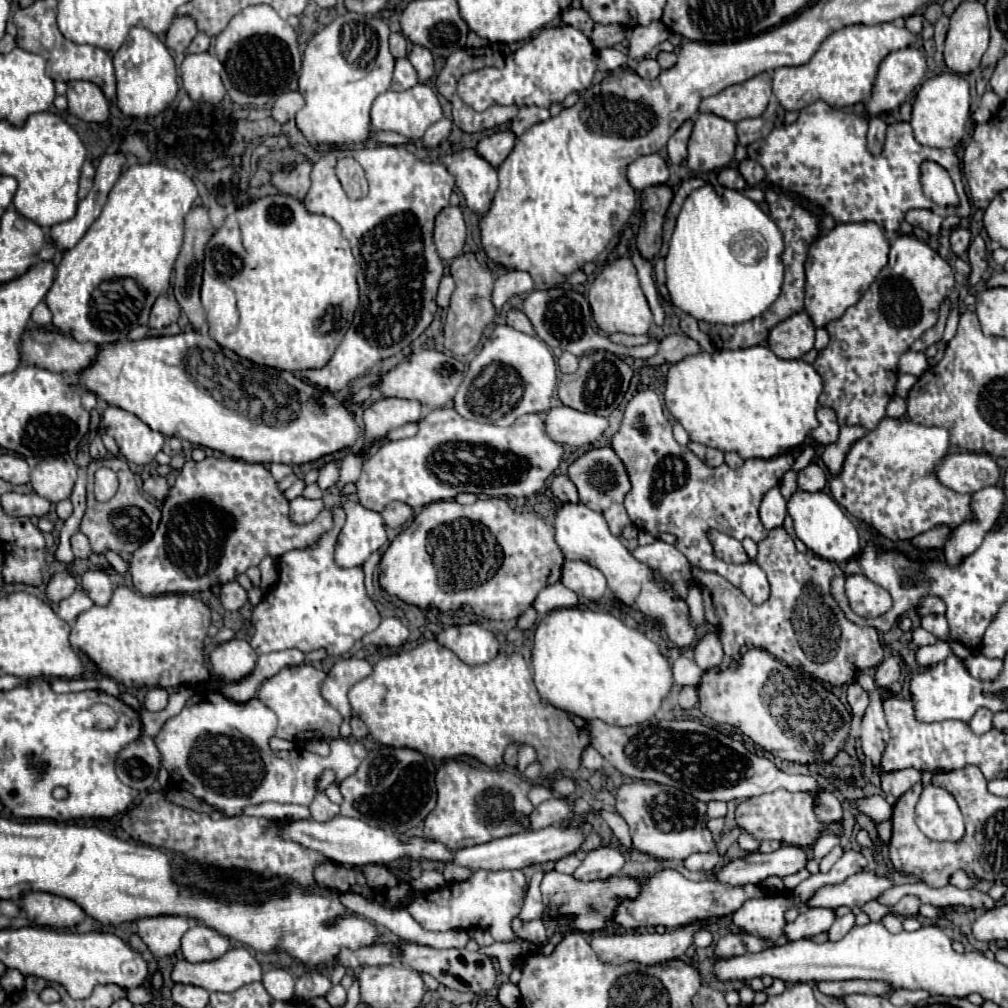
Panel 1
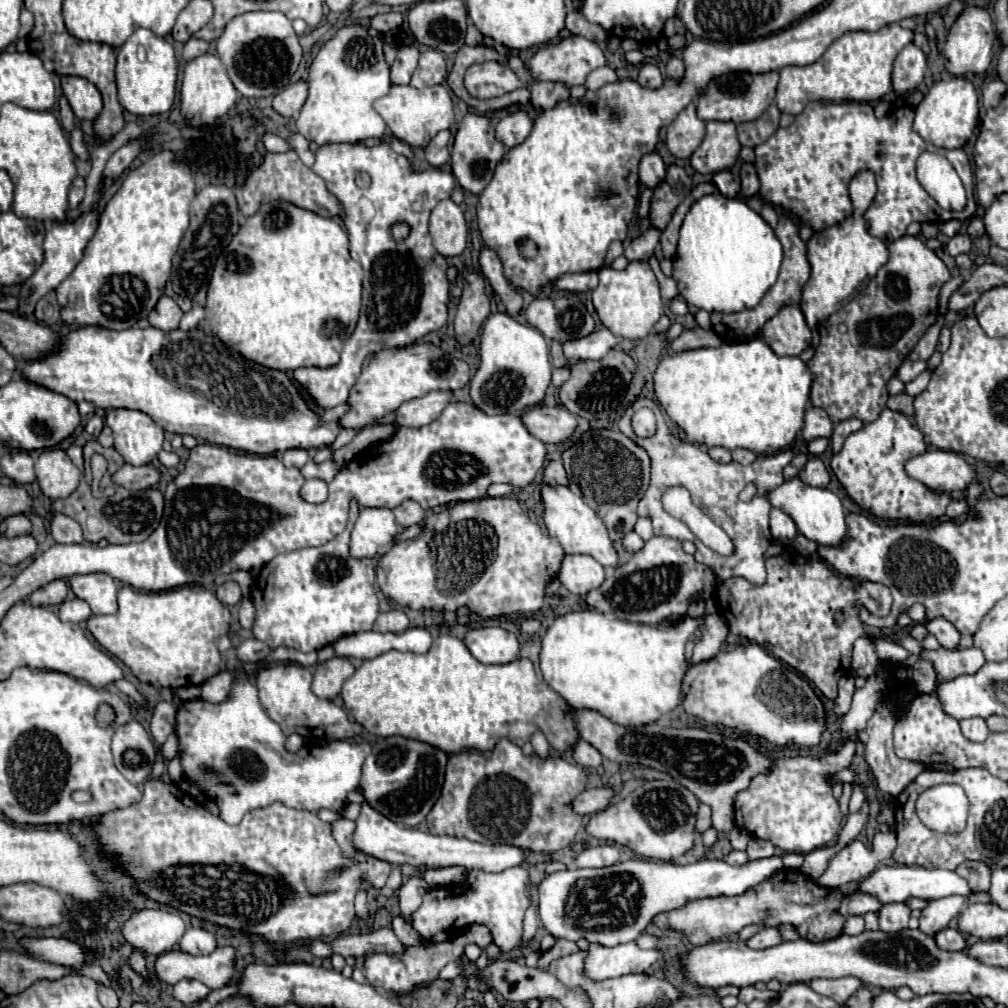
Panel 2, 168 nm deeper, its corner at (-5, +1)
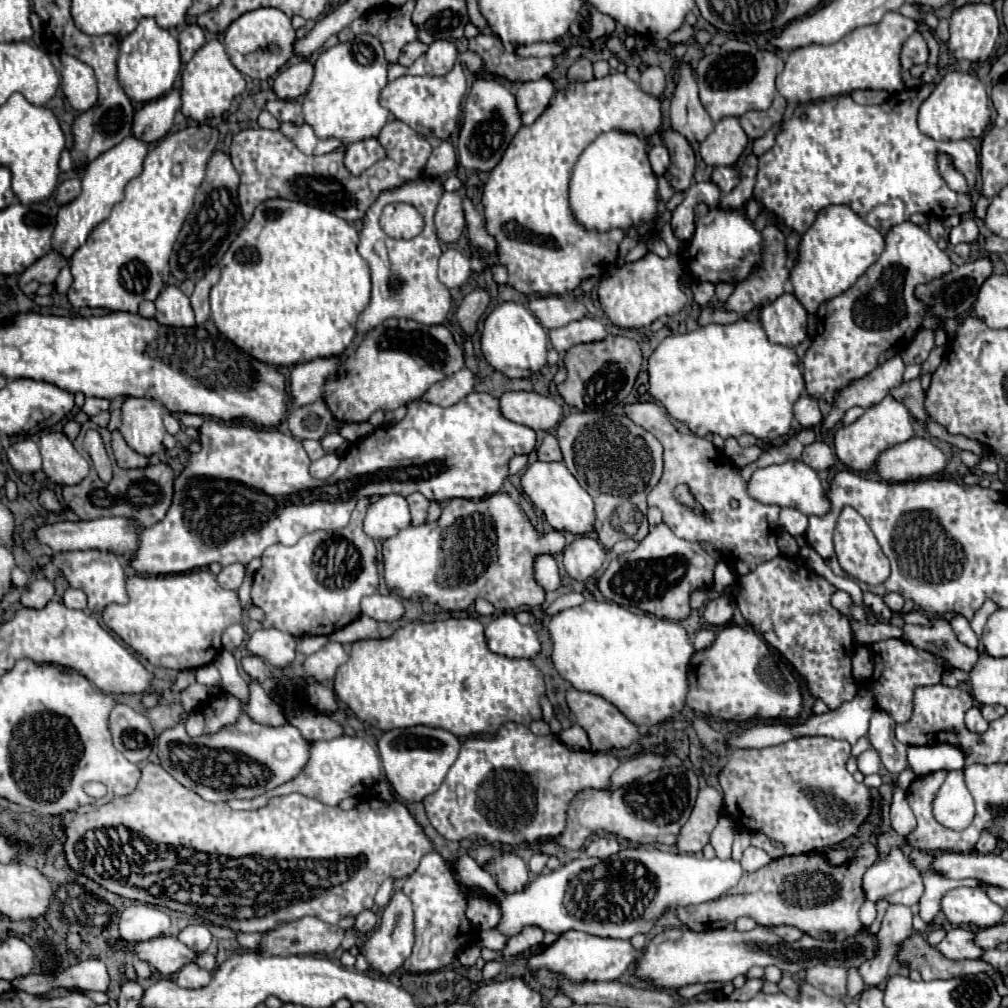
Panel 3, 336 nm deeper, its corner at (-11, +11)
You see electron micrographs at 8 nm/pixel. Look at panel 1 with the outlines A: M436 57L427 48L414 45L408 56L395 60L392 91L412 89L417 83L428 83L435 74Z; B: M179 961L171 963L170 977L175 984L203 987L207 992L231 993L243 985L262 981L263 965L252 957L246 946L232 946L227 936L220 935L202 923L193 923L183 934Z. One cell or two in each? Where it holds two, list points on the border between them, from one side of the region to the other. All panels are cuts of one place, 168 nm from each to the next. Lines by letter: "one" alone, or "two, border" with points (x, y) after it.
A: two, border (408, 56), (408, 61), (415, 69), (416, 76), (420, 81)
B: two, border (232, 946), (221, 956), (217, 956), (212, 960), (192, 962), (184, 957), (180, 957)

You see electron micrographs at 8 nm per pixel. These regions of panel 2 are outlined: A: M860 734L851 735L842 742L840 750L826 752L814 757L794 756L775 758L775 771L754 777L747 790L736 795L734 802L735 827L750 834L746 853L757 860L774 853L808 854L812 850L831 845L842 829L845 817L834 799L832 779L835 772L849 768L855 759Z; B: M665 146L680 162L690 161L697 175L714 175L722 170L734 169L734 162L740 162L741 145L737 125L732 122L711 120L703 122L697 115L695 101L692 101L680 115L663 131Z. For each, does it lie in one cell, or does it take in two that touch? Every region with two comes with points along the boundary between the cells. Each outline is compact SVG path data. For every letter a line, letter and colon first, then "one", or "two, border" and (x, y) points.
A: two, border (751, 837), (767, 839), (778, 851)
B: two, border (705, 122), (703, 137), (689, 159)

